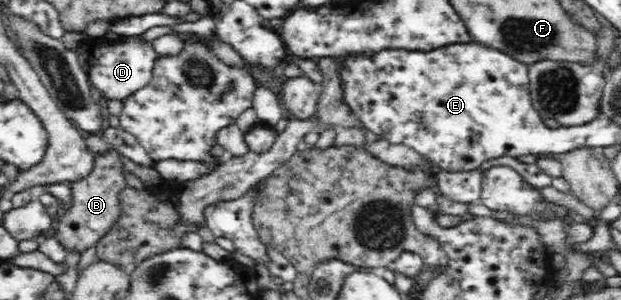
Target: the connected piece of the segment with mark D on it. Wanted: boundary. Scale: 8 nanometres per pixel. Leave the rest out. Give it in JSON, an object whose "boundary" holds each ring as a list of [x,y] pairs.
{"boundary":[[[139,35],[122,37],[122,40],[114,40],[114,42],[105,40],[105,37],[80,38],[80,46],[76,46],[75,53],[78,55],[82,70],[88,75],[90,86],[91,84],[96,86],[106,98],[118,98],[120,101],[143,89],[152,80],[157,58],[154,43],[141,40]]]}

